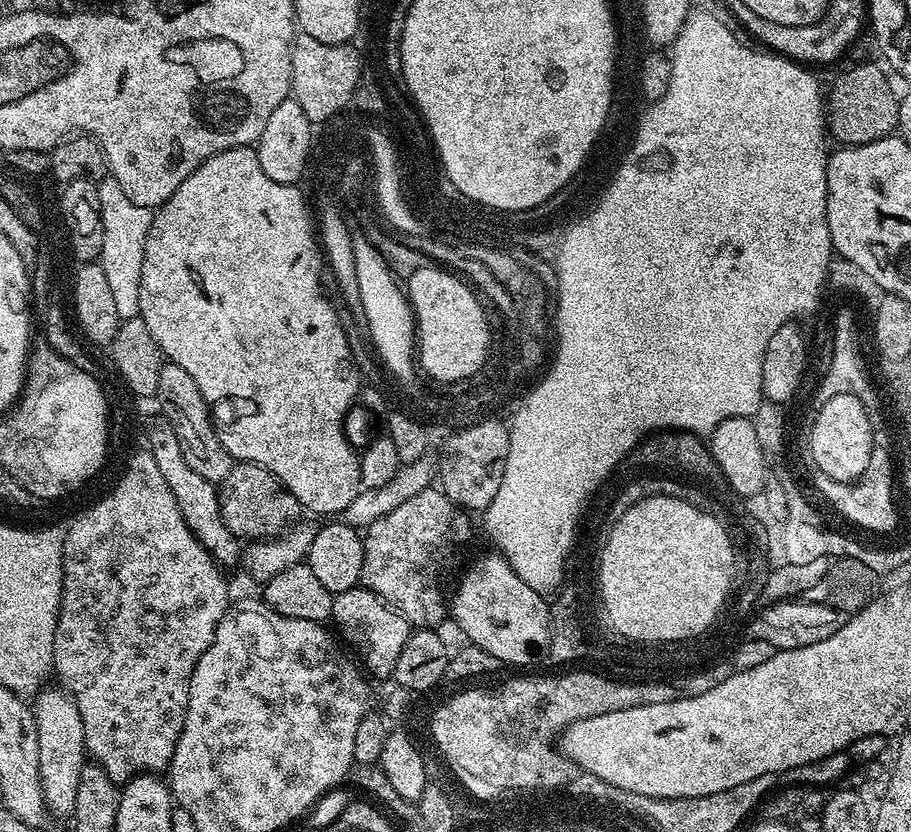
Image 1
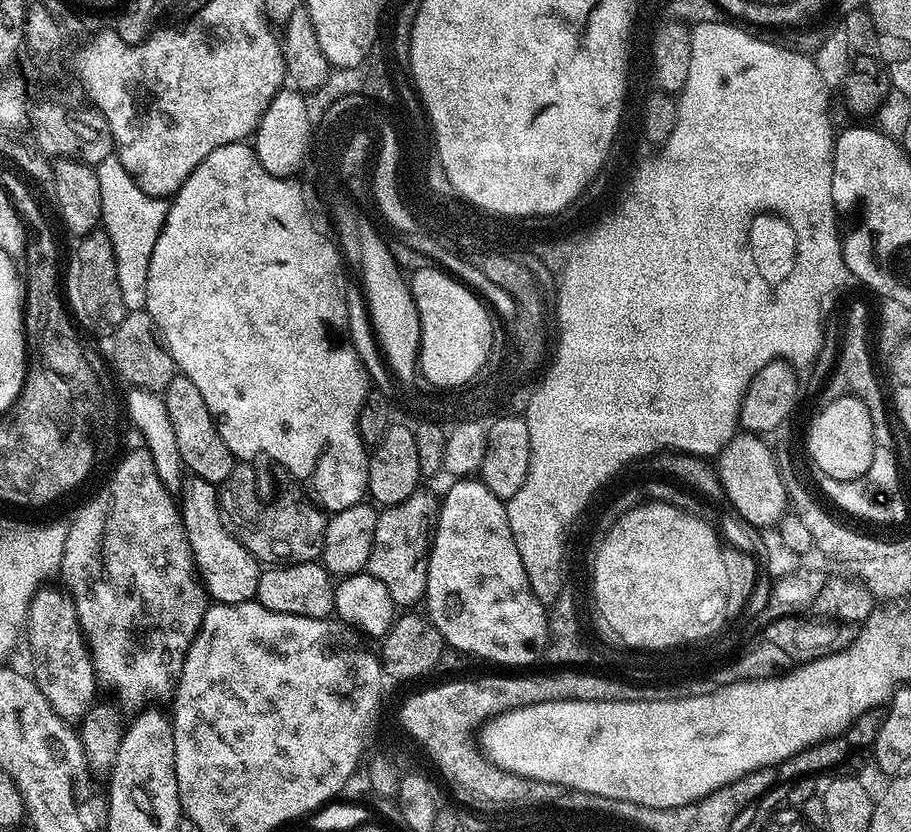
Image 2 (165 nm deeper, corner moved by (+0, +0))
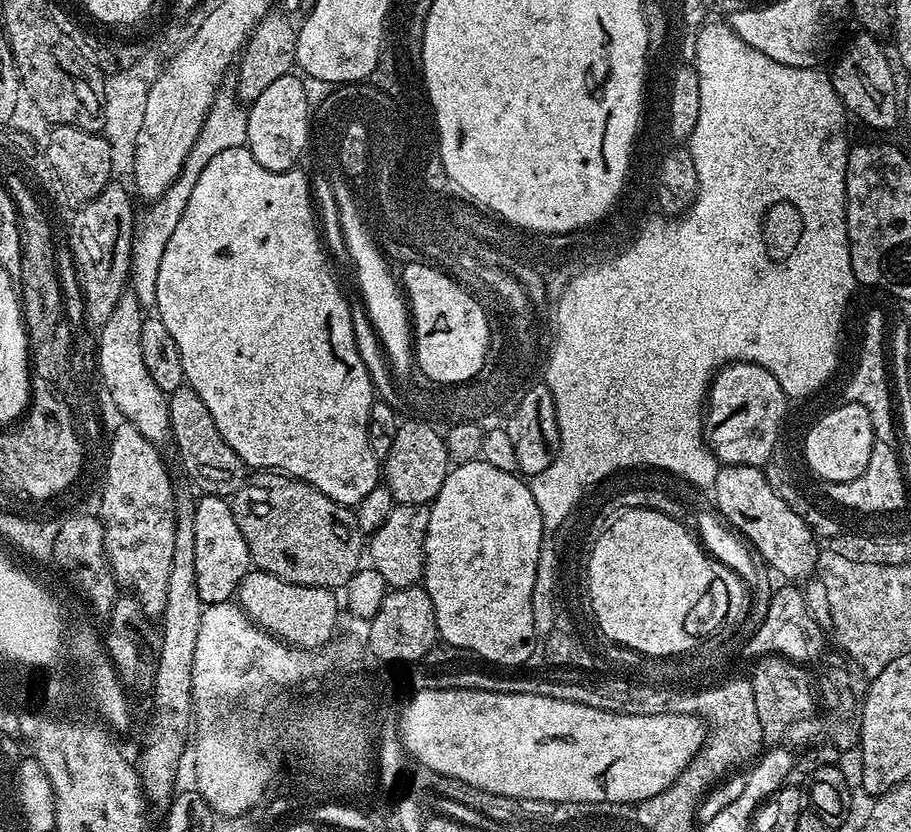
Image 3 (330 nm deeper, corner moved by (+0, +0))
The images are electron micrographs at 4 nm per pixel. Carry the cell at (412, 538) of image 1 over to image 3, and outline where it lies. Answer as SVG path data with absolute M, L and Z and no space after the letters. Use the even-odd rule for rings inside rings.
M393 503L390 515L378 530L371 533L366 544L366 556L371 567L382 574L389 589L415 588L424 574L426 530L430 526L430 507L426 504Z

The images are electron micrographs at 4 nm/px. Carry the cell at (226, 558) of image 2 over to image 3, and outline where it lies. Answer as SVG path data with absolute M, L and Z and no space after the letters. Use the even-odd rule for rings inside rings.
M201 495L196 500L194 510L194 574L198 574L198 594L205 606L210 604L227 604L240 591L242 578L250 570L248 543L234 522L231 503L222 496Z

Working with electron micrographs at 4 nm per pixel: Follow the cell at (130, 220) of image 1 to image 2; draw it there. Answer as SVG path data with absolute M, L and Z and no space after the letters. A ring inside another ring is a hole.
M119 155L102 158L94 165L98 174L98 191L102 194L100 222L114 246L114 262L118 266L118 287L122 289L122 302L129 312L145 311L146 278L150 274L150 254L154 254L154 242L166 222L169 201L146 194L138 182L122 166Z

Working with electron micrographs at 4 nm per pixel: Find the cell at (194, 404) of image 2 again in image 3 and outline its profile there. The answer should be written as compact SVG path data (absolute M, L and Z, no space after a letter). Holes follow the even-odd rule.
M190 387L174 390L168 396L168 413L172 427L171 443L180 451L180 460L184 463L184 472L197 484L201 493L210 496L230 498L246 482L246 465L244 459L229 444L226 438L214 426L206 402L198 398L196 391Z

